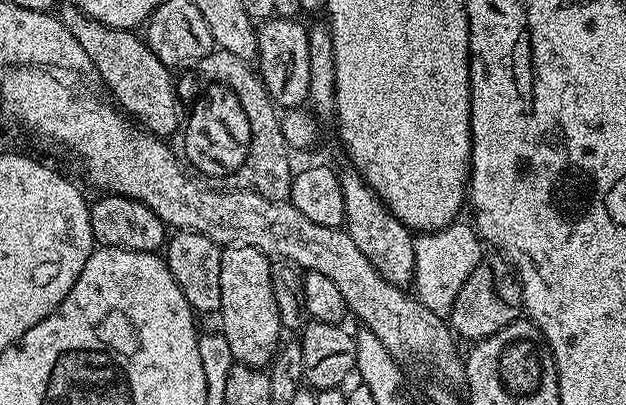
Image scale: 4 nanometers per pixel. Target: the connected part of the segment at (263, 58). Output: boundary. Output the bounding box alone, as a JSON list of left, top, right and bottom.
[258,17,310,109]

